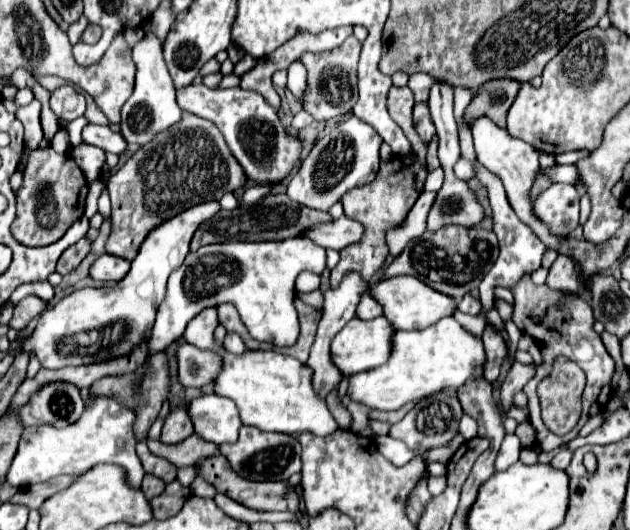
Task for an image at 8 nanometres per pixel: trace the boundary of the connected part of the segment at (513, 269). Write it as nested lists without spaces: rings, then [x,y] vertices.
[[[476,161],[476,179],[486,183],[486,187],[488,187],[488,199],[490,199],[490,207],[492,207],[492,231],[498,237],[498,247],[500,247],[500,255],[498,255],[496,263],[492,265],[492,269],[486,273],[486,277],[482,279],[480,287],[478,287],[482,311],[488,311],[488,309],[494,307],[492,303],[494,303],[494,289],[496,287],[506,287],[506,289],[512,291],[524,275],[532,275],[542,265],[542,255],[546,251],[546,245],[538,239],[536,233],[532,233],[532,229],[528,225],[524,225],[516,217],[514,209],[508,203],[502,181],[498,177],[494,177],[488,169],[478,165],[478,161]]]

